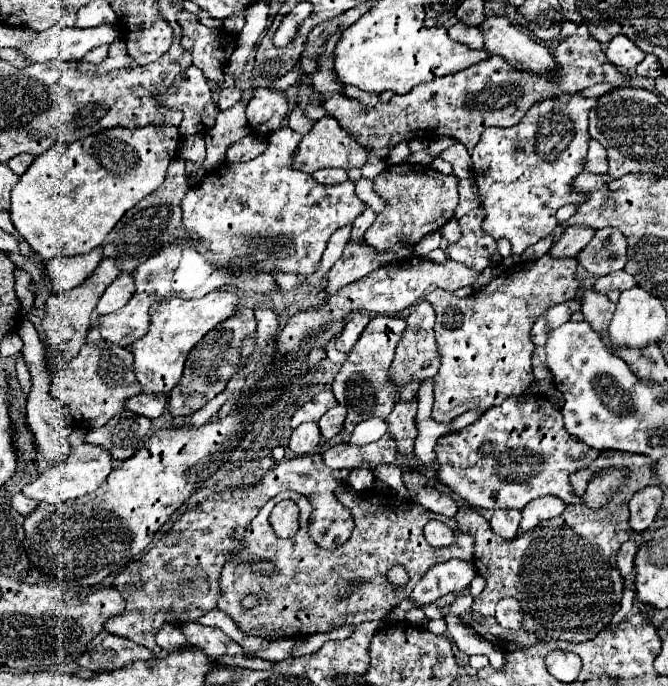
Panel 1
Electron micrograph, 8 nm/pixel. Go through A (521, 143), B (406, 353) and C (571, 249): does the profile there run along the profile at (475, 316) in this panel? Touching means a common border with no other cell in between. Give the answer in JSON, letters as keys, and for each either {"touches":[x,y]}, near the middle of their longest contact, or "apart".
{"A":{"touches":[512,264]},"B":{"touches":[434,335]},"C":{"touches":[560,258]}}

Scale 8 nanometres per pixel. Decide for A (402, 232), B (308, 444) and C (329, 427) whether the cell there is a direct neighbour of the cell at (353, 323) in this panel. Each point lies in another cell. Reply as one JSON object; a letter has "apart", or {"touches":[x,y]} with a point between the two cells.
{"A":"apart","B":"apart","C":"apart"}

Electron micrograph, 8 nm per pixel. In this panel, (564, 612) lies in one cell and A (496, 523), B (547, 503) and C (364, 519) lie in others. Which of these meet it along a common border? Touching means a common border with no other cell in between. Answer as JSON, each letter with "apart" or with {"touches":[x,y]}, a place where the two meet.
{"A":{"touches":[499,535]},"B":{"touches":[544,520]},"C":{"touches":[467,534]}}

